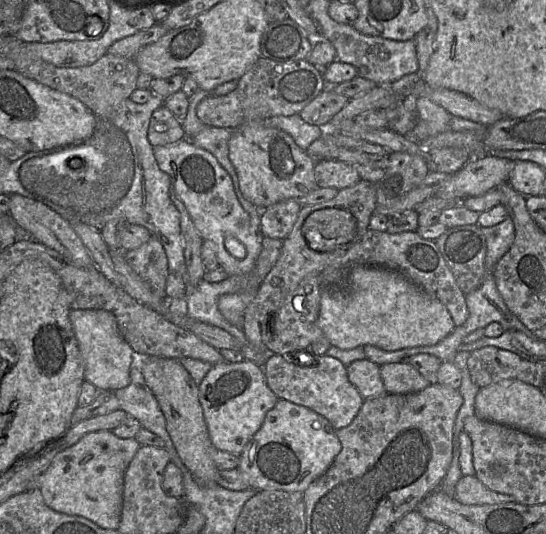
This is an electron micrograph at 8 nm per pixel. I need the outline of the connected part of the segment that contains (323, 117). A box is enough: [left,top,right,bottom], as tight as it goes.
[299,89,347,128]

